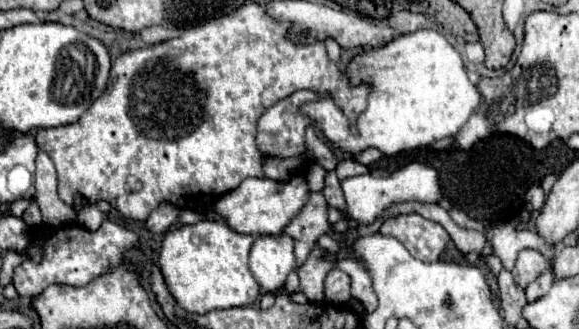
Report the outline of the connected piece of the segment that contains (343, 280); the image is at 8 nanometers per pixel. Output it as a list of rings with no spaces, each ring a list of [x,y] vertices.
[[[339,269],[331,271],[331,275],[327,275],[327,283],[325,283],[327,301],[329,303],[341,303],[341,305],[345,305],[351,299],[351,295],[349,295],[349,283],[351,283],[351,279],[349,279],[347,273],[343,273]]]

